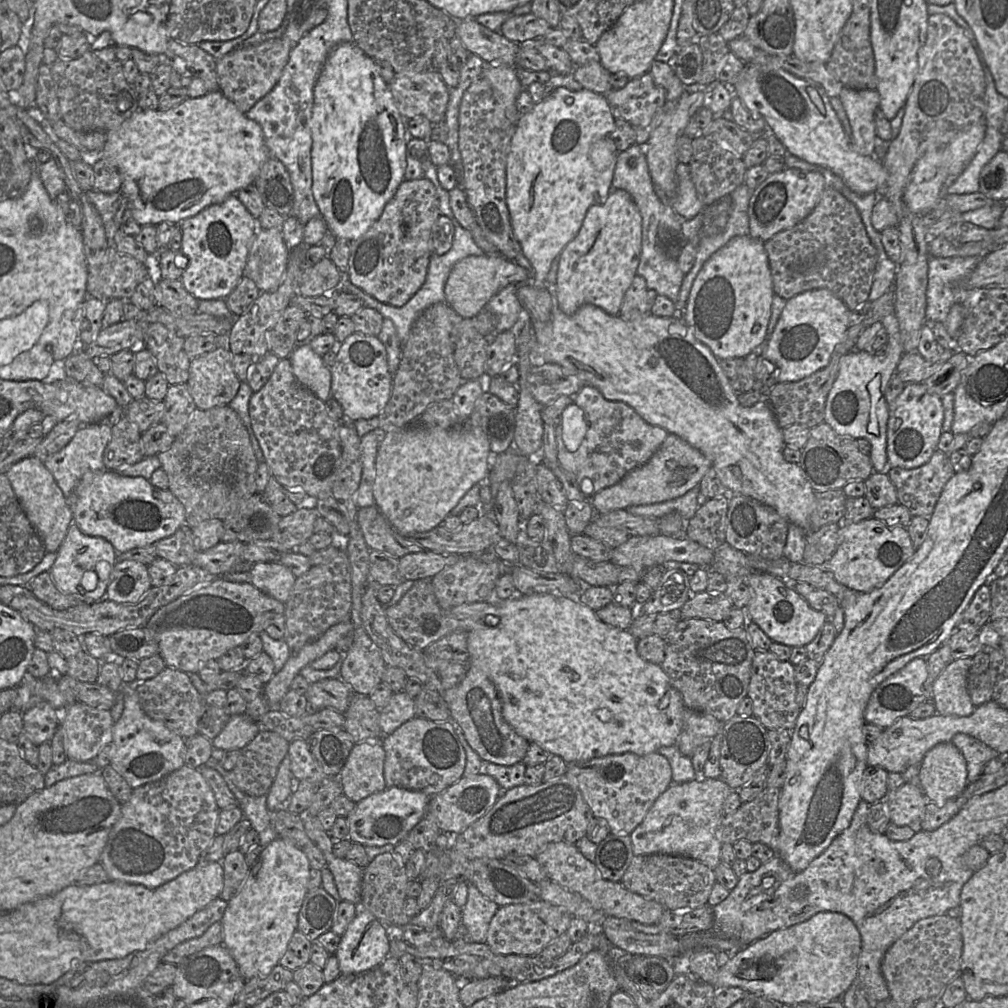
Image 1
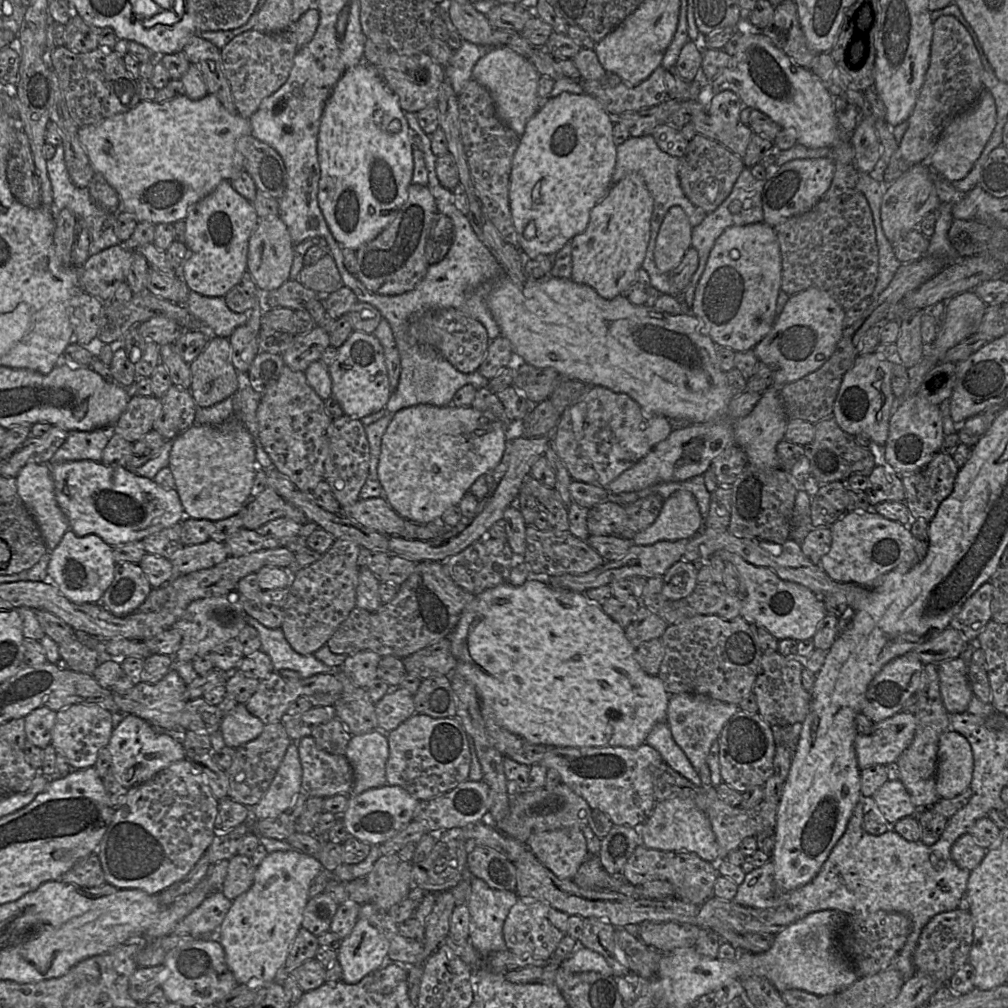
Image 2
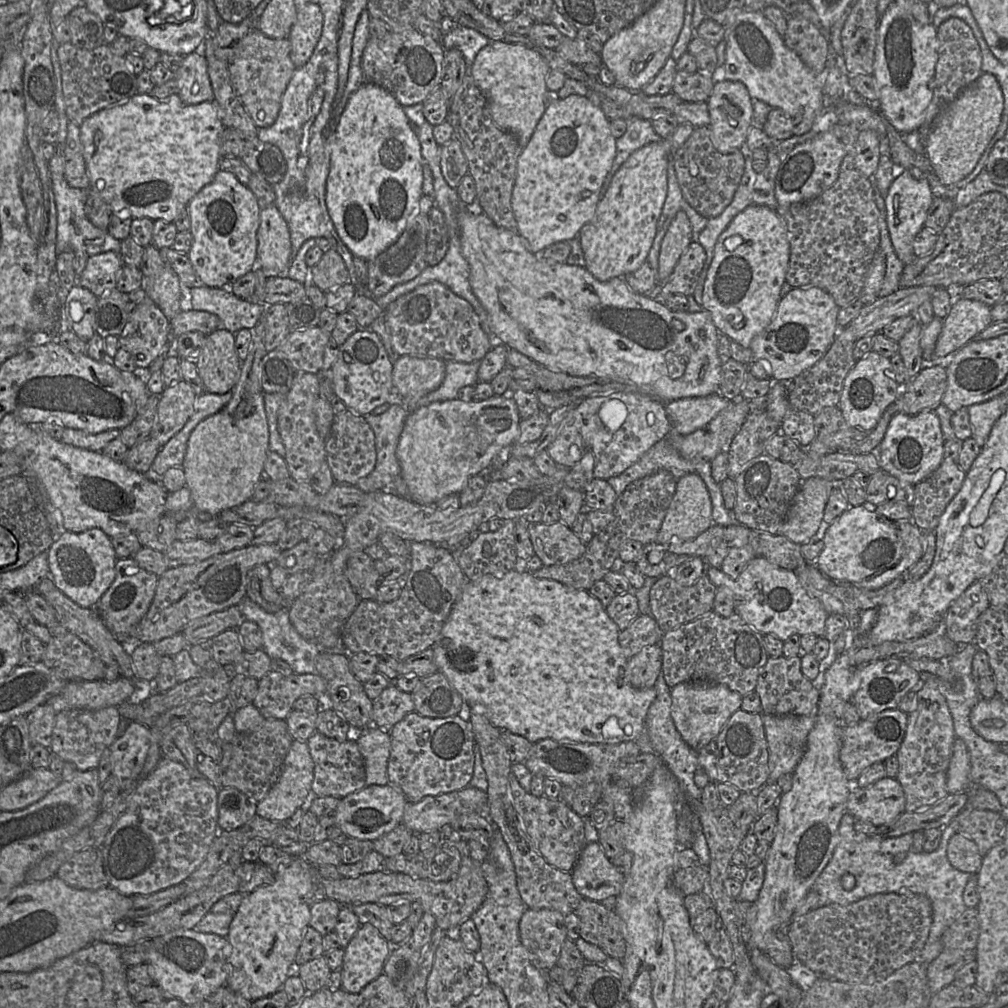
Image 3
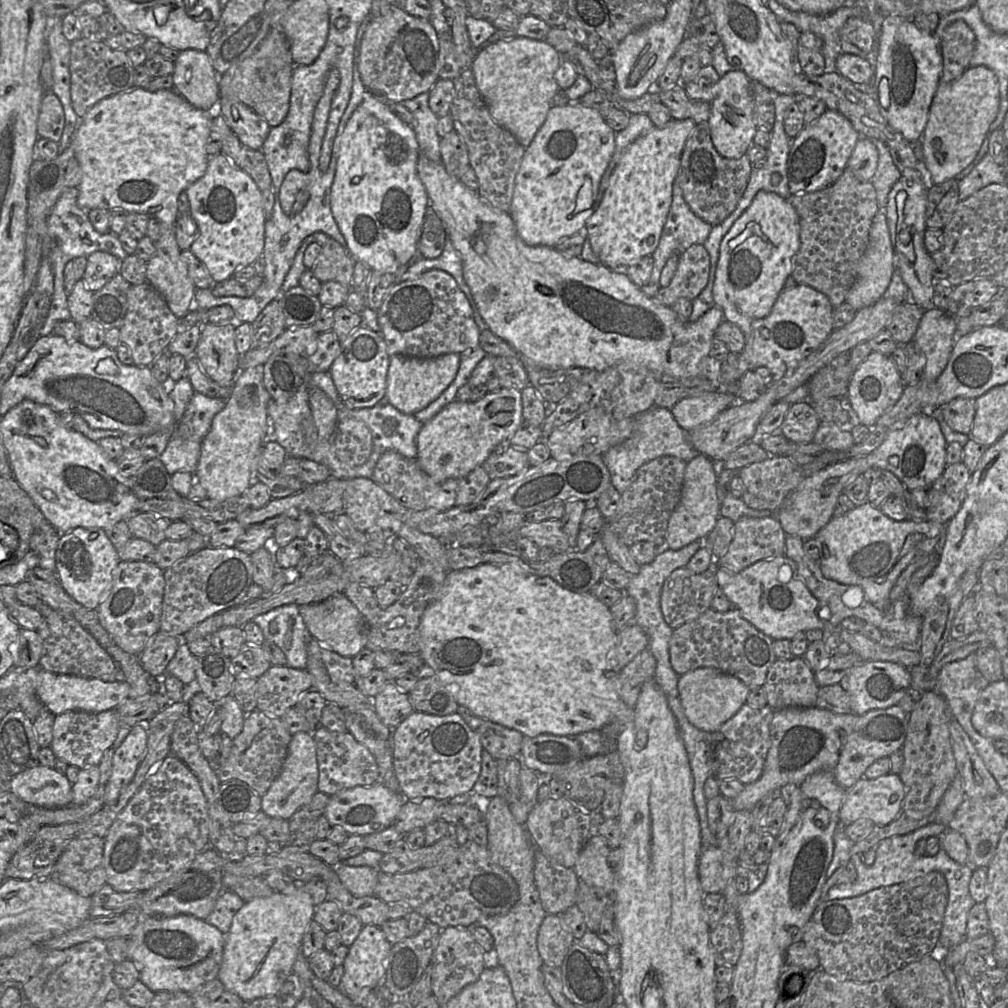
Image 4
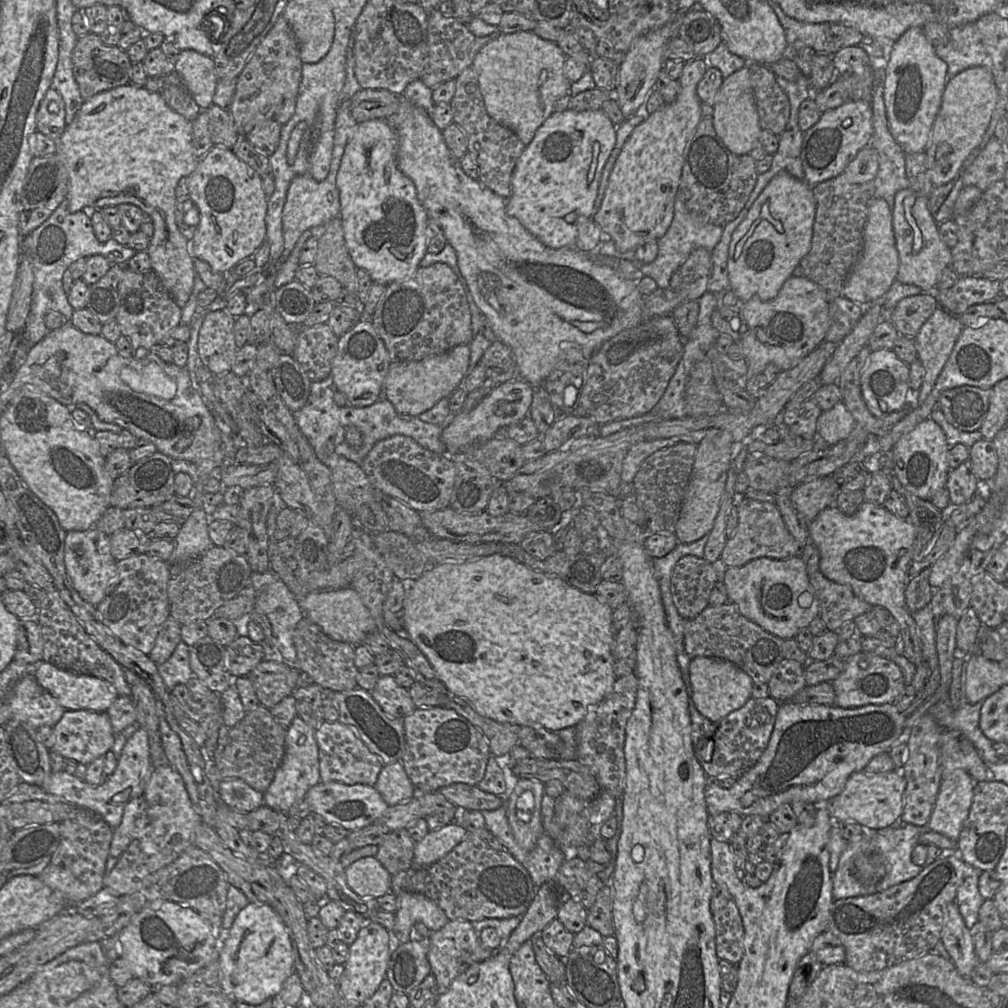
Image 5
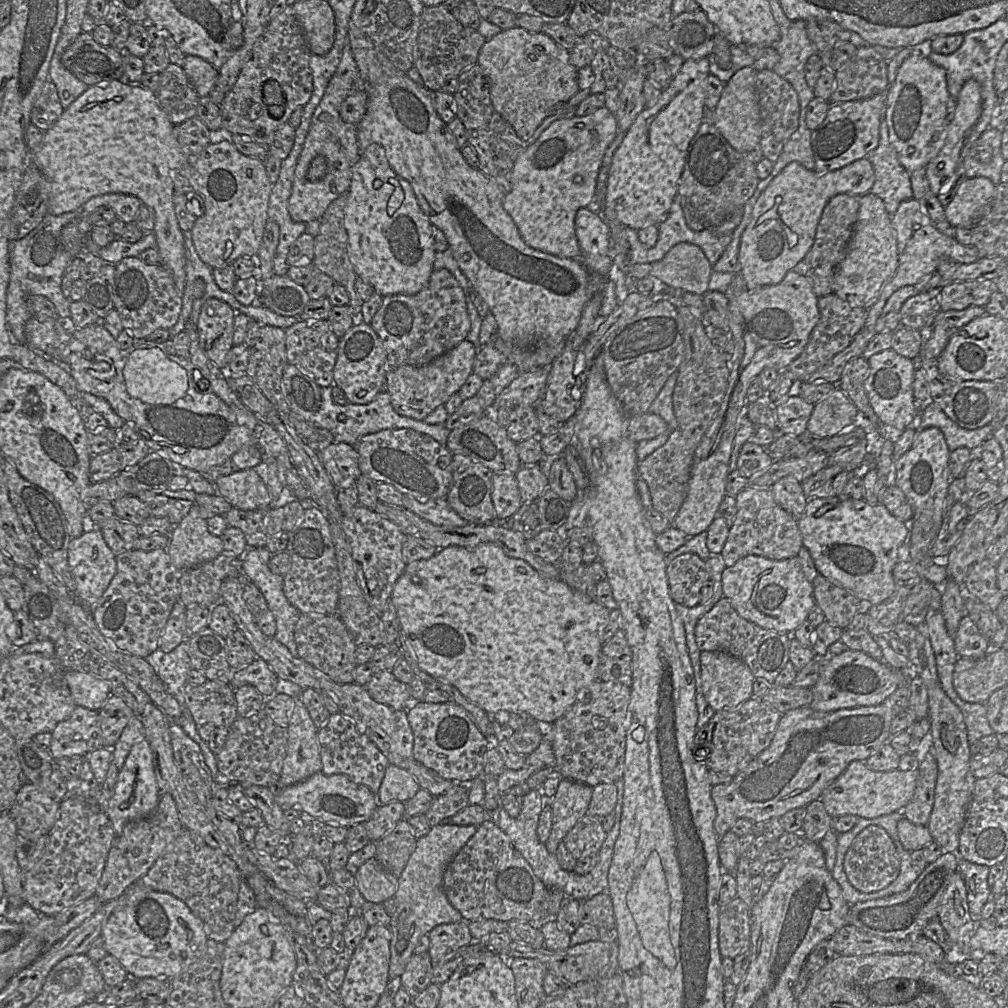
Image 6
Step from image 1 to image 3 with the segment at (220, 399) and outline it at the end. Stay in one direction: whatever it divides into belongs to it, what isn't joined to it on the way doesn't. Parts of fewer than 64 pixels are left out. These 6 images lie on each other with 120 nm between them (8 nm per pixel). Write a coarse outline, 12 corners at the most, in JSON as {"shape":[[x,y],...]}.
{"shape":[[235,334],[206,335],[195,362],[205,392],[225,394],[242,363]]}

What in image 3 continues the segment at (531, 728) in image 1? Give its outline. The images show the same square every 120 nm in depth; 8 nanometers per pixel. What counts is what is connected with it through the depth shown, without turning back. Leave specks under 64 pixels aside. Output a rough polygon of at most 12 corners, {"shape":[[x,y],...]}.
{"shape":[[467,581],[431,648],[467,706],[532,744],[634,741],[588,590]]}

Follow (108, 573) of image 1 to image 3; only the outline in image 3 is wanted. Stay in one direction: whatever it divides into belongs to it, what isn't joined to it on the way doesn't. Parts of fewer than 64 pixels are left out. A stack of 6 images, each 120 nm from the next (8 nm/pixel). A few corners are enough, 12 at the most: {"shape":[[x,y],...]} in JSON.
{"shape":[[61,530],[50,576],[71,600],[95,608],[116,577],[111,538]]}

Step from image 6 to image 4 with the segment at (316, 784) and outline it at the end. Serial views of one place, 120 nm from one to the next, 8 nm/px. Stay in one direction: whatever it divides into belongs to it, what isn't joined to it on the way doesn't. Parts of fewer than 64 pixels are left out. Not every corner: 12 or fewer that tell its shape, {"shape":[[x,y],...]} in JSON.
{"shape":[[382,782],[329,797],[324,816],[349,835],[393,824],[404,796]]}

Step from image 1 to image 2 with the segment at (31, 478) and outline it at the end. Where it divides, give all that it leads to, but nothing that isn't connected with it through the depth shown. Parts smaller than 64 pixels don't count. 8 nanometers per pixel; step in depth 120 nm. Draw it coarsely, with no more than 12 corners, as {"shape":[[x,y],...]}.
{"shape":[[27,464],[21,500],[52,551],[70,524],[57,503],[50,464]]}

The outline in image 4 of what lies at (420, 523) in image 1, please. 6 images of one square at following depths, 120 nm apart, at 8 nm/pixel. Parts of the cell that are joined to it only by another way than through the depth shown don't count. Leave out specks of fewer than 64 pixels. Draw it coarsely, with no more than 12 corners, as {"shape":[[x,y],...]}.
{"shape":[[521,390],[454,400],[423,423],[416,462],[461,479],[523,421]]}

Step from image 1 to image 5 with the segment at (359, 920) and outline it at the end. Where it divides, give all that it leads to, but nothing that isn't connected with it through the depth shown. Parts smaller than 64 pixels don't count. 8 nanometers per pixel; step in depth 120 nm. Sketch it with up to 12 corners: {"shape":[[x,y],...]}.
{"shape":[[370,922],[349,946],[338,988],[359,1007],[386,978],[390,932]]}

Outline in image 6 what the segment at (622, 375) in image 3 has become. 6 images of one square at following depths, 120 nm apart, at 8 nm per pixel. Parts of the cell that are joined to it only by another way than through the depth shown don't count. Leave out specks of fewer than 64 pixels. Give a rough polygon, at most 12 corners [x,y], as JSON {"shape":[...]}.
{"shape":[[408,75],[362,90],[381,144],[497,324],[566,339],[615,285],[524,242]]}

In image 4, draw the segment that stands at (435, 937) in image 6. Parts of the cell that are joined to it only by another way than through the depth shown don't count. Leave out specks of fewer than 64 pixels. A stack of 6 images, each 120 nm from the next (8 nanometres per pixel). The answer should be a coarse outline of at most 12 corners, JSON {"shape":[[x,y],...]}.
{"shape":[[441,928],[431,959],[440,1006],[479,978],[484,952],[472,929]]}

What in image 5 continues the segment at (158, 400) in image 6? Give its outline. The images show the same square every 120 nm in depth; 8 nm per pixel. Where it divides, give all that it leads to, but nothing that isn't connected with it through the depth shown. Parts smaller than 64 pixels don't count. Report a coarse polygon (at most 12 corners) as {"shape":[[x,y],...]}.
{"shape":[[155,362],[124,367],[122,381],[136,392],[166,400],[176,383]]}

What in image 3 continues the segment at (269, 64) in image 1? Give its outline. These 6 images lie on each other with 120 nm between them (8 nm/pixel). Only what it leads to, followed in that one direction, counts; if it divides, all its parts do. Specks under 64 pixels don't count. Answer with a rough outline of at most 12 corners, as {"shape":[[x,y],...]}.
{"shape":[[255,28],[227,63],[255,125],[272,125],[296,68],[289,38]]}

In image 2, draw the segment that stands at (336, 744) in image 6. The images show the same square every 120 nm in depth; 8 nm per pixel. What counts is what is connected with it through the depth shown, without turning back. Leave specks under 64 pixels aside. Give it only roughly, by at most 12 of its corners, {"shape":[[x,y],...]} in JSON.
{"shape":[[312,736],[297,747],[301,791],[353,796],[345,755],[322,750]]}

